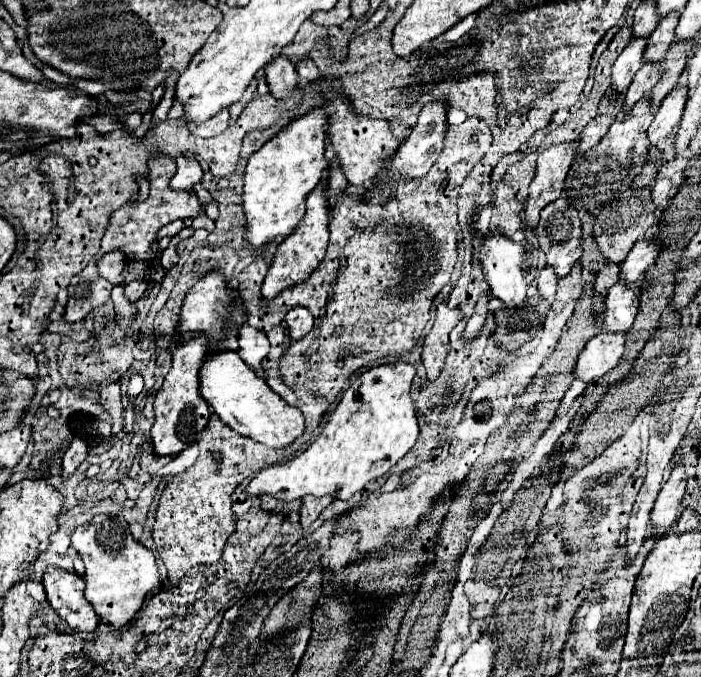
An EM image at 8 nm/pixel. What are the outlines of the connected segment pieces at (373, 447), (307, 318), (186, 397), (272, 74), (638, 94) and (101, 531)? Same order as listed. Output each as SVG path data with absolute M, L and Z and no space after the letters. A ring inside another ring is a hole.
M390 362L372 366L362 372L332 412L320 436L296 458L284 464L274 464L258 472L246 494L272 496L282 502L302 500L304 496L332 496L336 500L350 500L354 492L362 490L370 480L384 476L418 438L416 410L410 400L410 384L416 370L408 362Z
M292 308L288 314L286 314L286 326L290 330L290 336L292 340L300 340L302 336L306 336L310 330L312 330L312 324L314 324L314 318L310 314L308 308Z
M218 268L208 270L188 290L176 322L176 336L180 338L180 342L172 350L172 368L154 398L156 420L152 426L152 442L156 454L174 456L196 442L196 434L206 426L210 418L210 406L200 396L200 368L210 356L218 354L218 350L238 350L238 332L242 324L246 324L246 320L248 314L240 290L232 288L228 284L228 278ZM186 334L196 336L184 338Z
M276 58L266 66L266 82L270 88L270 94L278 100L288 100L298 84L298 72L292 62L286 62L286 58Z
M644 64L636 72L636 76L634 76L634 80L632 80L632 84L630 84L628 92L626 92L624 112L628 112L640 98L644 98L648 92L652 92L658 78L660 78L660 66L658 64Z
M98 514L90 524L76 528L72 534L72 544L86 566L86 600L94 606L98 618L106 620L116 630L124 628L142 608L146 594L160 584L154 554L132 538L124 520L108 514Z

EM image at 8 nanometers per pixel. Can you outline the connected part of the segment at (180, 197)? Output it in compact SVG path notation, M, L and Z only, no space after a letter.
M158 154L152 162L150 162L150 196L140 202L138 206L122 206L120 210L116 210L116 214L112 214L110 218L110 226L106 228L106 234L102 238L102 254L120 248L128 258L134 256L136 260L144 260L144 262L154 262L158 258L158 248L152 248L152 242L156 238L156 232L176 220L176 218L188 218L192 216L192 228L204 228L208 232L214 230L214 220L210 220L206 214L200 214L200 202L196 198L194 192L186 192L186 190L170 190L168 182L170 178L176 174L176 162L170 156Z

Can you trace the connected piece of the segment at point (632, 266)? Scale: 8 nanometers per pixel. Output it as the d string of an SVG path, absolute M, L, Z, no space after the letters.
M638 240L636 246L628 252L626 260L620 264L618 282L624 282L624 284L636 282L648 270L648 266L656 260L658 252L660 252L660 248L654 242Z

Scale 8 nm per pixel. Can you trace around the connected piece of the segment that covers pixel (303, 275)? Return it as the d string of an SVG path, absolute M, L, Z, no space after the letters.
M322 180L306 198L306 216L298 224L298 230L294 230L294 234L286 238L286 242L278 244L276 258L262 284L264 300L272 300L278 292L282 292L282 288L306 280L312 274L312 270L318 266L318 262L324 258L328 246L328 194L326 192L328 192L328 182Z

